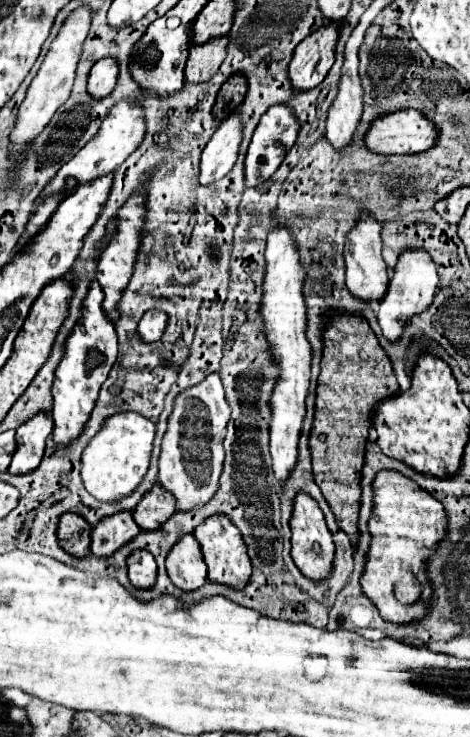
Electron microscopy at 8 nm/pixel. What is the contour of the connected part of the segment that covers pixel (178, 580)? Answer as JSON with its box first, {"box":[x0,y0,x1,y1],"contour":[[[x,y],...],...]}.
{"box":[166,535,206,591],"contour":[[[184,535],[172,547],[172,551],[168,553],[168,559],[166,559],[166,569],[168,569],[170,581],[180,591],[196,591],[206,583],[206,563],[202,563],[202,551],[198,551],[198,541],[194,539],[194,535]]]}

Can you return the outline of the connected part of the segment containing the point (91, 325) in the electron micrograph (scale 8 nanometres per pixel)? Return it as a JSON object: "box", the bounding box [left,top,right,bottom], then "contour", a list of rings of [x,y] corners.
{"box":[52,281,118,447],"contour":[[[94,281],[88,291],[88,297],[84,299],[82,317],[66,341],[66,355],[62,357],[56,369],[56,379],[52,387],[54,395],[52,439],[60,447],[68,447],[74,439],[82,435],[86,421],[90,419],[90,413],[96,405],[100,385],[106,381],[118,355],[118,337],[114,325],[106,319],[100,305],[102,305],[102,289],[98,287],[98,281]]]}

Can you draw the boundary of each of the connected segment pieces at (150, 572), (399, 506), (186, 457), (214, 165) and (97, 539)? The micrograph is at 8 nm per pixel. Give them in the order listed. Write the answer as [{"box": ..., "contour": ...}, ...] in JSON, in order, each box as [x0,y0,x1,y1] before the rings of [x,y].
[{"box":[128,551,156,589],"contour":[[[136,551],[128,557],[128,579],[136,589],[152,589],[156,583],[156,561],[148,551]]]},{"box":[360,471,448,625],"contour":[[[380,471],[374,479],[374,511],[368,527],[372,543],[360,581],[364,595],[388,623],[408,625],[422,621],[432,603],[432,585],[426,579],[426,563],[436,551],[436,545],[446,539],[448,531],[448,517],[442,503],[404,475]]]},{"box":[158,373,230,511],"contour":[[[216,373],[200,385],[182,391],[176,397],[174,411],[168,419],[168,431],[162,441],[158,483],[176,497],[176,511],[190,511],[206,505],[218,491],[224,465],[224,437],[230,421],[230,405],[224,397],[222,381]]]},{"box":[200,113,244,185],"contour":[[[238,113],[226,117],[212,139],[208,141],[202,161],[200,161],[200,183],[208,185],[212,181],[222,179],[236,163],[238,149],[242,143],[242,129],[244,123]]]},{"box":[92,513,138,557],"contour":[[[116,513],[102,519],[92,531],[92,553],[96,557],[110,557],[122,545],[130,543],[138,535],[138,525],[132,519],[132,513]]]}]

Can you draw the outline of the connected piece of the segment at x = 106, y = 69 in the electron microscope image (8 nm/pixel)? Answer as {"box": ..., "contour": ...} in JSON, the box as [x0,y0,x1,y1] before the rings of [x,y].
{"box":[88,57,118,97],"contour":[[[112,57],[100,59],[90,71],[90,79],[88,79],[90,95],[94,97],[110,95],[112,89],[116,87],[116,79],[118,79],[118,61]]]}

